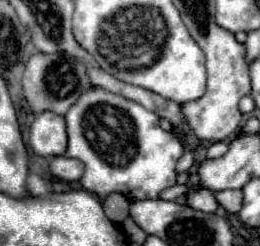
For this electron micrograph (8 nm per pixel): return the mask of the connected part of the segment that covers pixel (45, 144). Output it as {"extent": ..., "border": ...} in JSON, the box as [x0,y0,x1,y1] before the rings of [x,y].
{"extent":[30,111,66,157],"border":[[[44,111],[30,127],[30,145],[36,155],[52,157],[66,151],[66,123],[64,117]]]}

